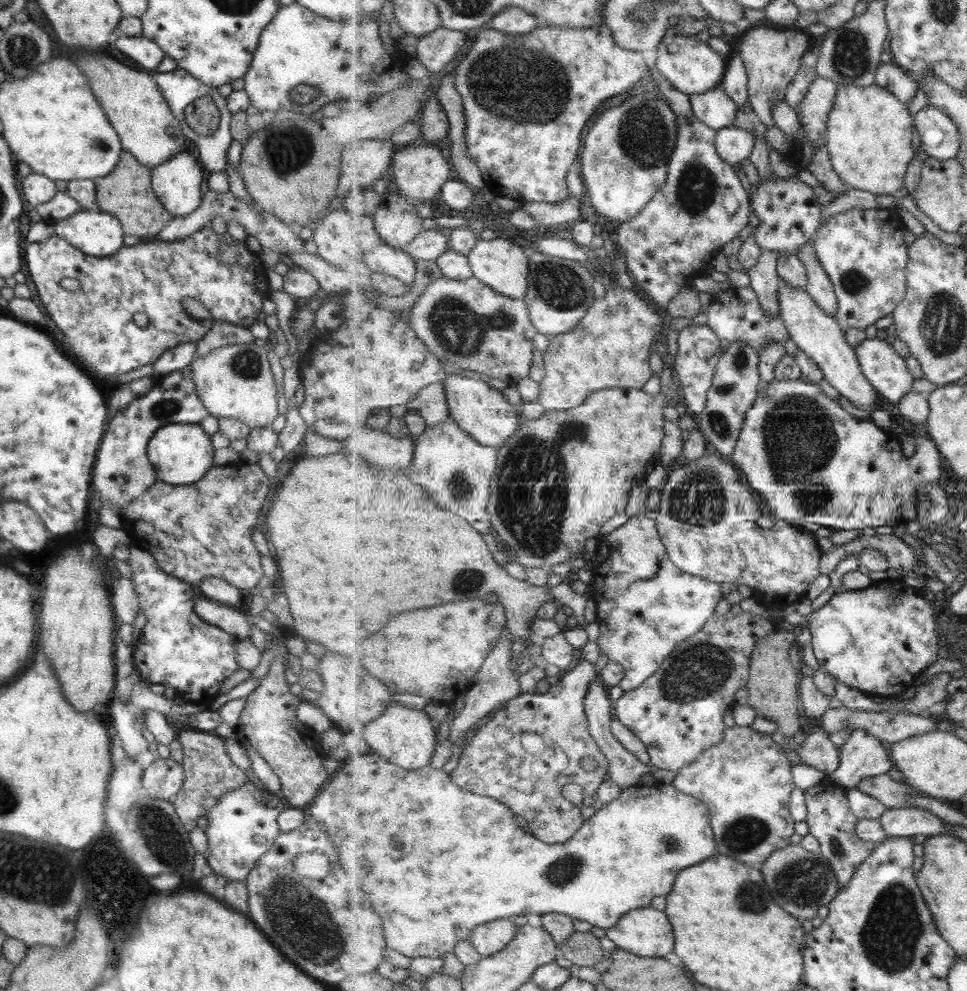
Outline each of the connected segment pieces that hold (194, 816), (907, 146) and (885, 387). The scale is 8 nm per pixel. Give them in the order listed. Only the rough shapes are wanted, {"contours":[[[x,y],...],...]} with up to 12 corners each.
{"contours":[[[179,732],[173,808],[186,831],[247,779],[223,739]],[[838,86],[826,147],[849,188],[905,186],[917,131],[879,86]],[[865,339],[856,349],[869,383],[899,404],[914,376],[885,339]]]}

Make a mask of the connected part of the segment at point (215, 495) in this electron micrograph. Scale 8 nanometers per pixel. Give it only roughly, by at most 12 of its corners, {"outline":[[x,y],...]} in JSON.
{"outline":[[255,461],[156,480],[121,509],[130,545],[190,586],[248,590],[272,488]]}

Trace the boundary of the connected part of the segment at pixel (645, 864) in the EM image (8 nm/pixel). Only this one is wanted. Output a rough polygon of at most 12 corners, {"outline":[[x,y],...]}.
{"outline":[[369,750],[304,811],[384,922],[444,958],[477,926],[613,929],[717,854],[671,783],[567,842]]}

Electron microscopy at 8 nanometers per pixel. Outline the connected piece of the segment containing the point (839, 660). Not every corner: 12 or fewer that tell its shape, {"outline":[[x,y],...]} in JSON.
{"outline":[[889,575],[809,617],[819,664],[870,697],[909,690],[939,654],[921,588]]}

